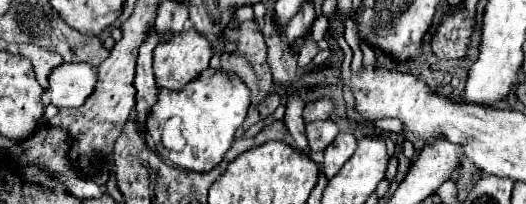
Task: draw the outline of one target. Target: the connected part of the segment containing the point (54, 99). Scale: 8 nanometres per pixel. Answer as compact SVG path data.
M60 64L48 76L50 102L58 108L78 108L92 94L96 70L90 64Z

